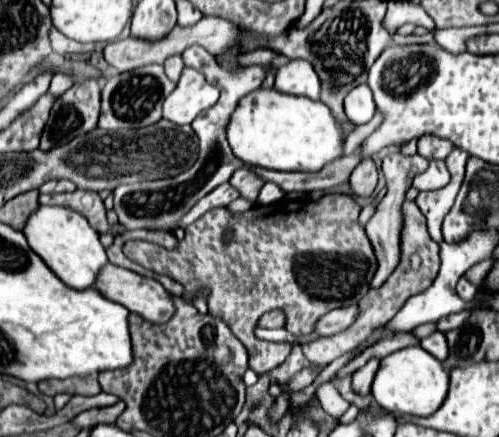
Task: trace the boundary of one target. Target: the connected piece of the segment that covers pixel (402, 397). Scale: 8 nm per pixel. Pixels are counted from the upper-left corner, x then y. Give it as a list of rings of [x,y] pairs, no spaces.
[[[408,346],[404,350],[396,350],[394,354],[382,358],[372,384],[372,396],[380,408],[392,414],[432,416],[448,396],[448,386],[450,386],[450,374],[442,366],[442,362],[420,346]]]

